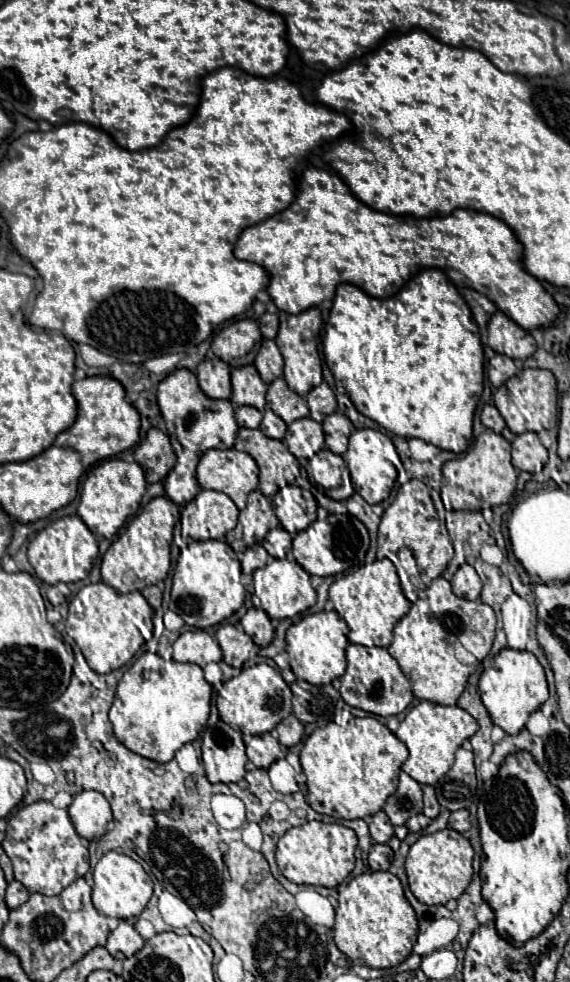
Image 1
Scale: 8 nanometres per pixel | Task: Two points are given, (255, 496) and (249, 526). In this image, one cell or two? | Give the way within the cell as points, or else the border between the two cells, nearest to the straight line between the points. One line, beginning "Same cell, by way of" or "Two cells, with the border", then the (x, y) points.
Same cell, by way of (253, 512)

